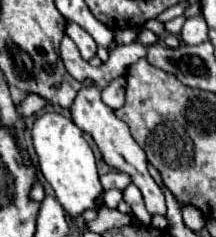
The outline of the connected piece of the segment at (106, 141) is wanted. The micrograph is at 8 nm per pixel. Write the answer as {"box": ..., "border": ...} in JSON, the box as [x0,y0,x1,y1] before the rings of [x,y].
{"box":[70,83,166,215],"border":[[[96,83],[92,85],[82,85],[82,89],[76,93],[76,99],[70,107],[70,115],[72,115],[72,121],[82,129],[86,131],[88,135],[92,135],[94,143],[98,145],[104,161],[112,167],[116,167],[118,171],[122,173],[128,173],[134,181],[134,185],[142,191],[144,195],[144,201],[146,201],[146,209],[148,213],[160,213],[160,215],[166,215],[166,203],[164,203],[164,193],[160,191],[160,187],[156,185],[156,181],[150,177],[148,169],[146,169],[146,155],[144,155],[144,149],[132,139],[130,131],[128,131],[128,125],[124,121],[120,121],[114,111],[102,103],[100,99],[100,87]]]}

